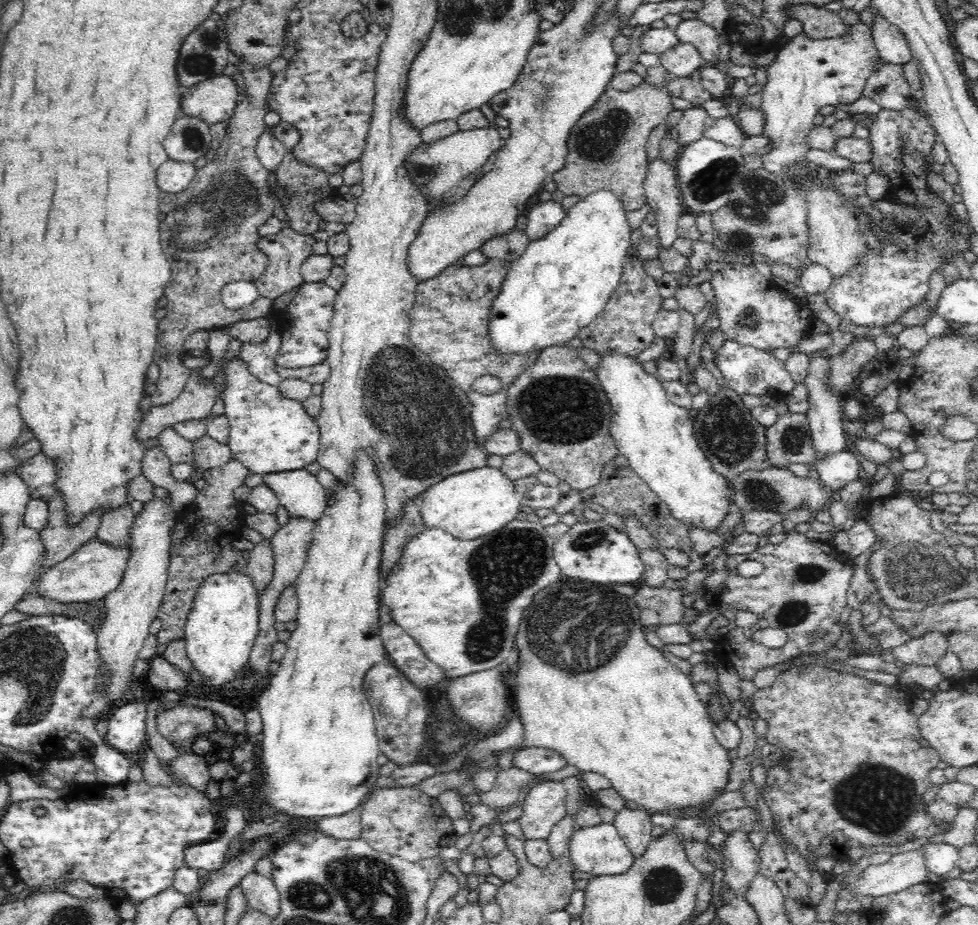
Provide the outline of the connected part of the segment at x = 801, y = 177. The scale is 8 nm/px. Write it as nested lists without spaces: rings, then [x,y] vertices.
[[[858,24],[847,28],[844,35],[837,39],[811,40],[804,32],[794,38],[789,44],[781,44],[776,50],[776,60],[767,69],[768,83],[763,87],[761,109],[764,113],[762,134],[770,139],[773,150],[762,155],[763,167],[770,173],[780,177],[785,184],[797,191],[802,189],[816,178],[816,169],[808,164],[809,132],[813,127],[812,120],[822,106],[828,104],[852,104],[864,94],[864,88],[870,74],[878,61],[879,53],[873,42],[873,33],[869,25]]]

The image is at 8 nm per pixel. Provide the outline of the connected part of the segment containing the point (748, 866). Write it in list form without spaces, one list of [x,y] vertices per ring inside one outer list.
[[[734,830],[728,832],[728,838],[721,847],[728,859],[726,872],[722,877],[722,884],[728,885],[734,893],[746,897],[745,890],[751,883],[752,877],[758,872],[761,856],[758,848],[754,849],[748,841],[748,832]]]

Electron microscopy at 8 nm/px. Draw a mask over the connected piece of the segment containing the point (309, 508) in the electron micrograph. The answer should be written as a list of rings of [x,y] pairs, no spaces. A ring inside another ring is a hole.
[[[302,469],[266,474],[263,478],[290,517],[316,522],[324,514],[325,491],[316,475]]]

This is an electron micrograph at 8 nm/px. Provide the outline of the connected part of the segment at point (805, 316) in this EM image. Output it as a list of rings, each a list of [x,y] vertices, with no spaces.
[[[740,261],[720,263],[722,268],[713,272],[709,283],[716,293],[719,329],[726,335],[727,340],[765,351],[773,348],[793,348],[793,352],[796,352],[800,340],[812,334],[816,320],[813,310],[800,300],[783,296],[775,282],[760,275],[752,265],[744,265]]]

